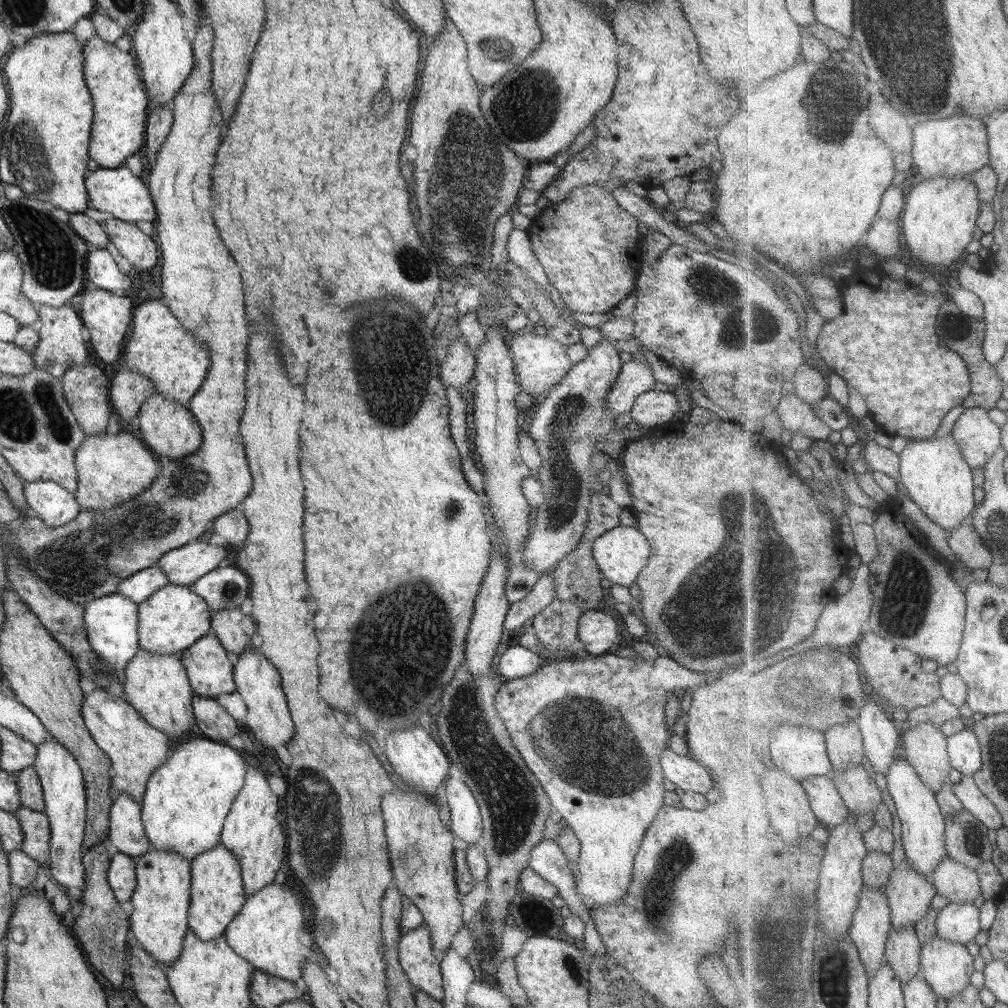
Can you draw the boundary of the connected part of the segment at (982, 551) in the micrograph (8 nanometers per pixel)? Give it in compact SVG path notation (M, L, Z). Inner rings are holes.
M970 520L964 521L954 532L949 533L948 542L957 557L970 569L987 568L991 570L997 561L994 551L986 545L980 531L976 530Z

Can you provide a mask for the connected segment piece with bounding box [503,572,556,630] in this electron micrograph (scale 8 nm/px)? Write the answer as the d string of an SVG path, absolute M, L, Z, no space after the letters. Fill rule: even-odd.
M544 572L539 576L538 582L530 589L528 595L522 600L512 603L508 610L504 630L518 630L526 620L530 620L544 610L546 606L554 602L556 590L554 590L554 572Z

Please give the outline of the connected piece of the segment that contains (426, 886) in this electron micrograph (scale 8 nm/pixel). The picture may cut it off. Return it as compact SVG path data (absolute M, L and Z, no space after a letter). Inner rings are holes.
M394 789L382 797L381 809L385 821L388 854L393 882L422 913L424 925L430 929L432 950L440 961L451 947L452 937L462 928L462 894L456 887L454 869L454 837L442 822L438 805L414 791Z

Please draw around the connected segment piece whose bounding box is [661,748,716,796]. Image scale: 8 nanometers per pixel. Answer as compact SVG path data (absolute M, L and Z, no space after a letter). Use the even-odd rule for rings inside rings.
M667 748L662 754L661 765L664 778L672 781L678 789L715 796L714 779L689 755L680 756Z

